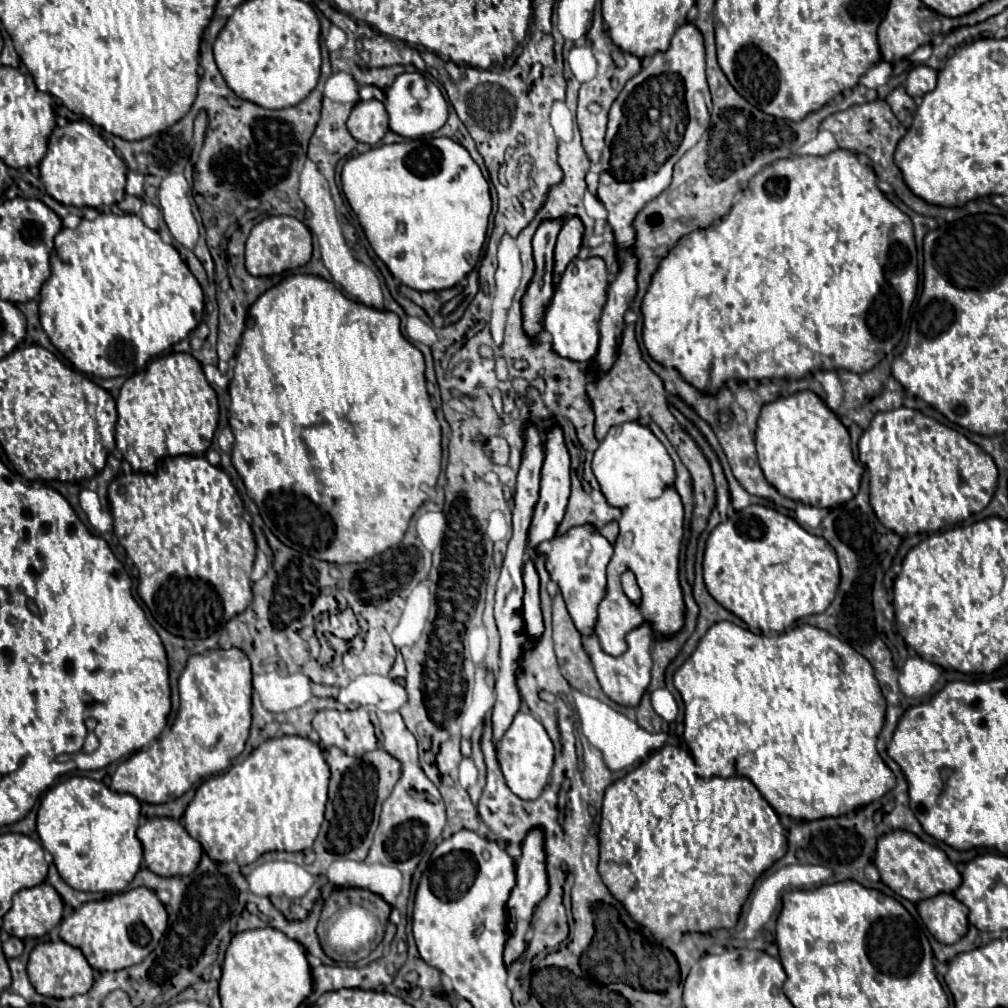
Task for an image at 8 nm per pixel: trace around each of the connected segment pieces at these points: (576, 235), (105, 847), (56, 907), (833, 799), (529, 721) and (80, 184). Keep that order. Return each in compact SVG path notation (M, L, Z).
M565 220L563 228L559 232L557 238L557 246L555 246L555 278L553 282L559 282L559 276L563 274L565 266L577 256L579 246L581 246L581 236L583 236L583 228L581 228L581 220Z
M71 776L51 786L43 796L37 812L37 832L41 844L51 852L61 878L71 888L83 892L123 892L131 884L143 860L143 846L135 836L139 818L141 804L135 796L113 792L103 782L85 776Z
M43 882L13 896L13 906L3 916L3 928L17 938L41 938L61 922L61 916L61 896L51 884Z
M717 622L709 632L699 640L695 652L691 658L675 672L675 688L681 692L683 704L685 704L685 744L695 758L697 770L701 776L745 776L749 778L757 790L765 796L765 800L771 804L771 808L777 814L785 814L789 818L797 820L817 820L827 816L843 816L849 810L855 810L859 806L865 806L873 800L879 800L885 792L889 792L895 786L895 774L891 768L883 762L883 758L877 752L877 736L883 728L885 720L885 700L881 694L881 688L875 680L873 668L859 652L855 652L849 644L841 642L839 638L831 636L829 632L801 624L795 626L779 636L759 636L753 634L733 622Z
M519 710L509 730L497 742L497 760L503 770L505 782L509 790L521 800L535 800L543 792L553 770L553 756L555 748L545 726L529 710Z
M87 120L57 126L49 136L49 150L39 164L41 180L51 198L65 206L111 206L125 198L127 164L93 130Z

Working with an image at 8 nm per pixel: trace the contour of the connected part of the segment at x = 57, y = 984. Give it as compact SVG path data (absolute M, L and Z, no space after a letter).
M63 940L37 944L29 956L27 972L35 990L51 998L69 998L75 994L85 994L93 986L93 968L85 960L83 952Z

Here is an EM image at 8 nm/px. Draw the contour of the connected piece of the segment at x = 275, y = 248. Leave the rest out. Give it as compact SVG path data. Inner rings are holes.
M269 216L253 226L245 244L245 264L253 276L273 276L309 262L313 252L309 228L293 216Z

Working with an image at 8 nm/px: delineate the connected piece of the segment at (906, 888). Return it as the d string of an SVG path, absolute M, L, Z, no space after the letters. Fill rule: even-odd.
M891 830L889 834L881 836L881 840L877 842L875 866L881 874L881 880L893 892L911 902L919 902L941 892L953 894L957 884L961 884L961 874L957 872L955 864L947 858L947 854L941 848L923 842L913 832L907 830Z

